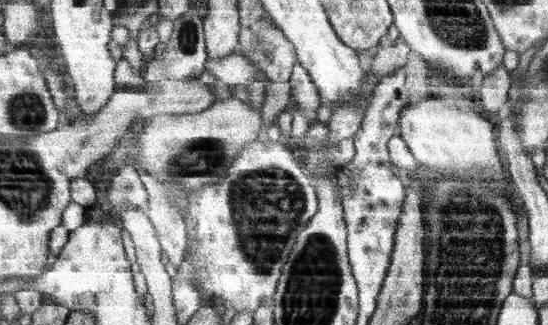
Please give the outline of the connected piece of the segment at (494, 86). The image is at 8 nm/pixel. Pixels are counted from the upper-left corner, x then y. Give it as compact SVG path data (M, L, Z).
M502 65L490 74L484 74L480 84L480 102L488 114L496 114L507 100L507 90L511 85L511 75Z

